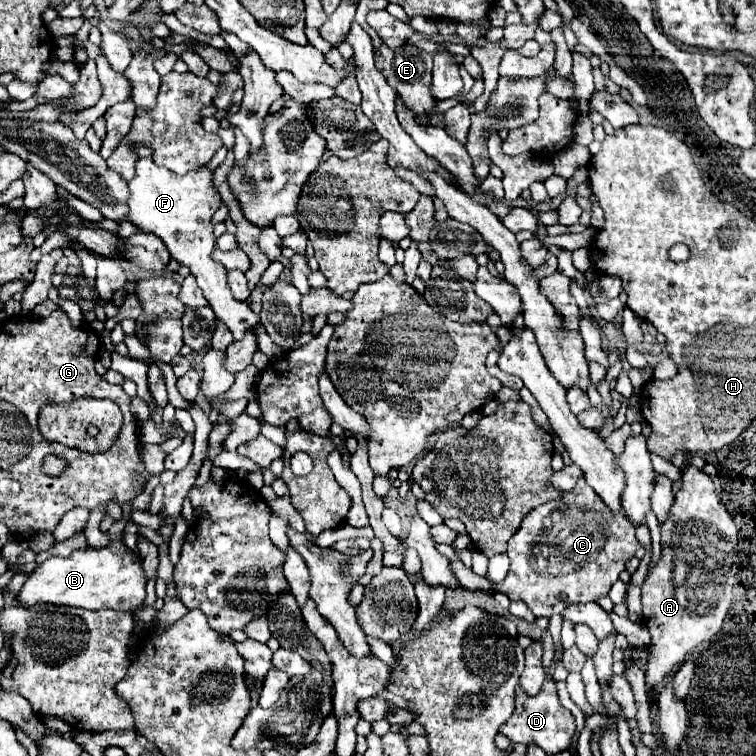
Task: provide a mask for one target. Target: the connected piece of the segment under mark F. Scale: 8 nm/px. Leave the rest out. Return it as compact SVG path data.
M140 158L136 162L136 176L128 182L128 190L130 198L126 200L126 204L130 212L126 220L132 222L140 232L156 234L168 248L170 256L180 266L190 268L216 318L220 318L230 328L234 338L240 340L248 328L260 322L260 318L248 308L248 304L242 304L232 298L230 288L226 284L228 270L211 258L216 238L213 234L214 225L210 224L210 220L222 204L220 194L212 182L212 172L192 170L186 176L178 176L162 166L156 166L152 158Z

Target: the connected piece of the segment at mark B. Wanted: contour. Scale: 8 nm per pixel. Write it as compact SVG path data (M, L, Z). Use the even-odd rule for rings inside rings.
M112 542L102 550L82 548L68 558L48 558L42 562L20 588L18 600L24 608L36 604L72 606L86 610L120 610L132 612L146 598L146 578L140 558L124 542Z

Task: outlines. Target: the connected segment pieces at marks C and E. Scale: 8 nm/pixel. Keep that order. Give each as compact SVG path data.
M580 478L574 490L558 500L534 508L526 520L522 520L522 528L518 528L508 544L508 576L504 582L492 584L492 592L504 592L510 600L524 600L534 616L548 618L550 614L562 614L570 604L594 602L600 596L606 596L610 586L618 580L618 574L624 570L624 564L634 558L640 546L642 544L636 538L632 522L626 516L612 516L610 508L602 504L600 496L586 484L584 478Z
M380 46L376 50L376 66L386 76L386 82L400 94L402 102L412 108L422 120L428 120L426 110L434 108L434 98L430 96L430 82L432 82L432 56L424 50L418 50L416 46L402 46L396 50L390 50L388 46Z

